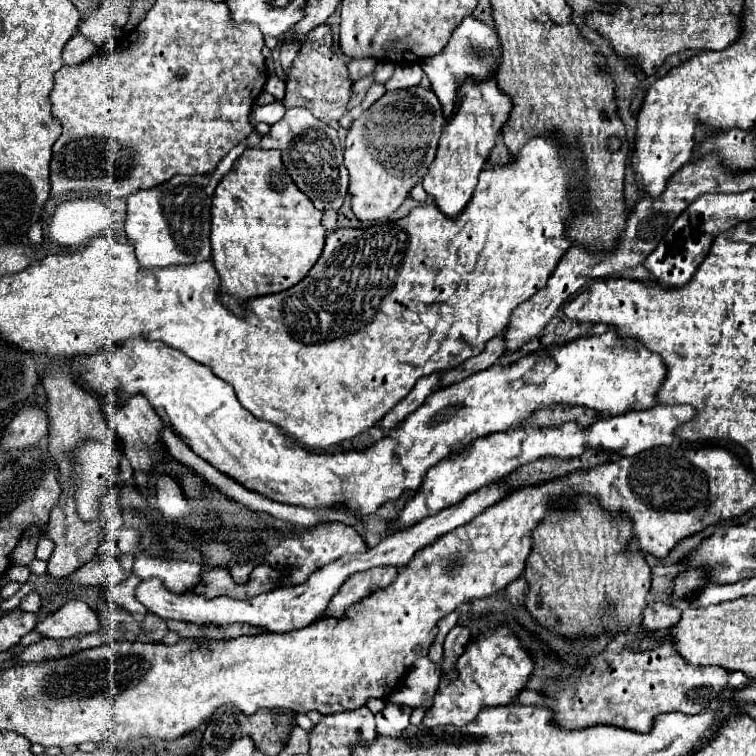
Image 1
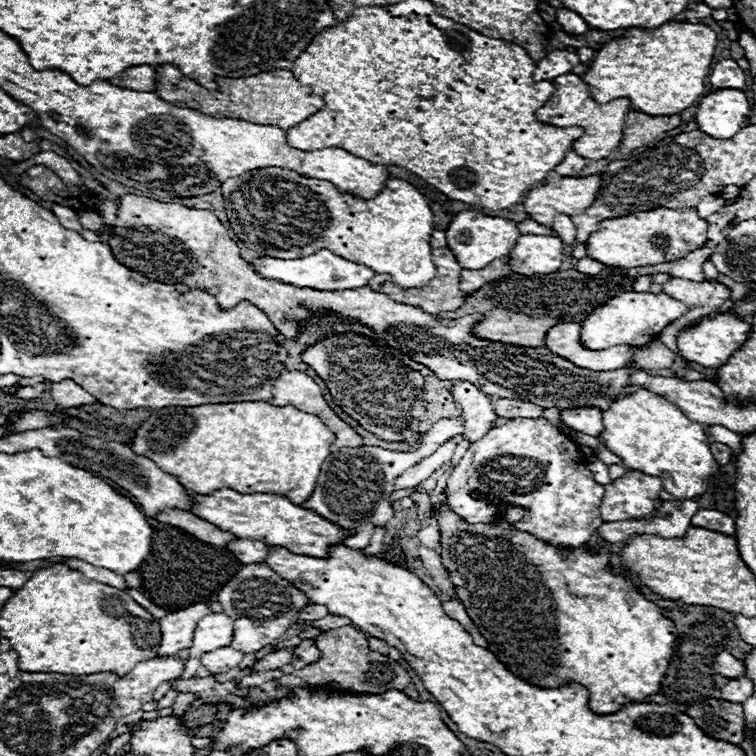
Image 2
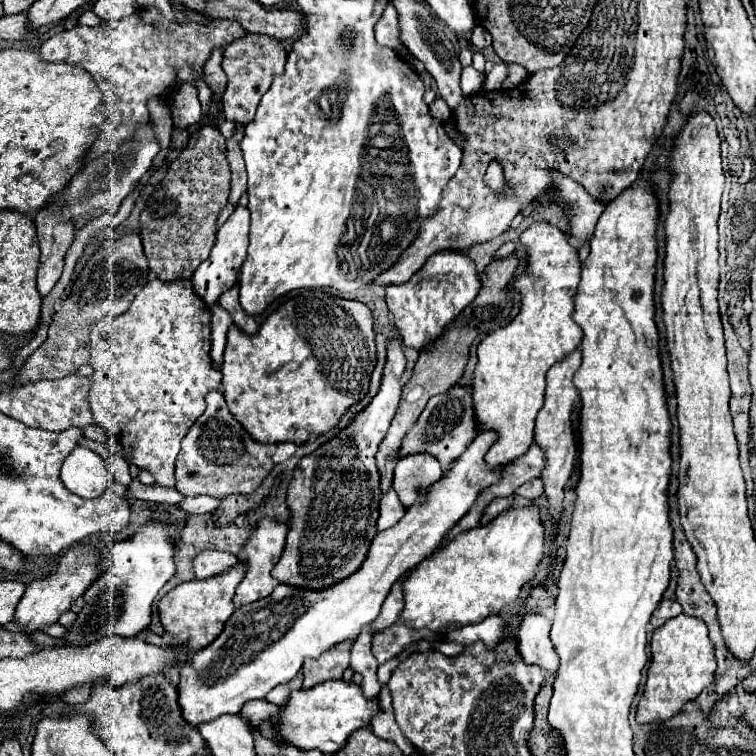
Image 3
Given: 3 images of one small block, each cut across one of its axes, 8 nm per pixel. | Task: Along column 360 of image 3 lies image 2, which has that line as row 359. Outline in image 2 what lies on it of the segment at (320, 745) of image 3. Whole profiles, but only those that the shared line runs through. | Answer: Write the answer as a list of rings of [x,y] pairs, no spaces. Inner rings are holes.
[[[724,312],[724,314],[718,314],[714,318],[704,316],[696,326],[678,334],[678,340],[676,340],[678,342],[678,354],[686,360],[692,360],[692,362],[704,366],[704,368],[716,370],[722,364],[726,364],[728,358],[748,340],[748,332],[750,332],[750,324],[734,312]]]

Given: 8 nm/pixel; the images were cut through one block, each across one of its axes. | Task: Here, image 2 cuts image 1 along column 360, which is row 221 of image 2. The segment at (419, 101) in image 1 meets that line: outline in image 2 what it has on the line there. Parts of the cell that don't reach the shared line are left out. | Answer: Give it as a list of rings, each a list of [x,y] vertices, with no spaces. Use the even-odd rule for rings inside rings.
[[[122,194],[112,230],[114,234],[108,236],[108,246],[112,248],[114,258],[126,268],[156,282],[200,288],[212,294],[222,308],[232,308],[238,302],[248,300],[268,314],[284,338],[298,338],[300,330],[306,328],[306,322],[324,314],[334,314],[344,320],[366,324],[388,346],[400,348],[402,354],[430,368],[440,380],[468,380],[474,386],[480,386],[488,396],[520,398],[544,408],[558,406],[560,410],[576,406],[608,410],[620,394],[624,396],[628,392],[628,376],[632,372],[628,368],[596,374],[594,370],[580,370],[578,366],[572,366],[572,362],[548,354],[544,348],[480,342],[470,330],[480,320],[480,314],[458,320],[440,320],[414,306],[392,302],[386,294],[372,292],[368,286],[360,290],[328,292],[260,278],[240,258],[236,242],[230,240],[228,230],[214,210],[196,210],[174,202],[166,204],[136,194]]]

